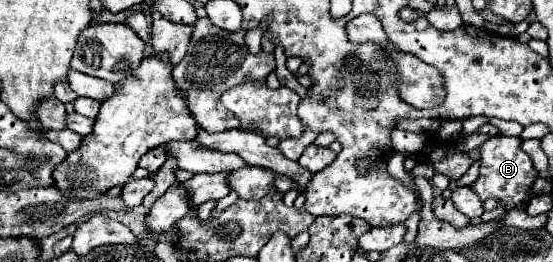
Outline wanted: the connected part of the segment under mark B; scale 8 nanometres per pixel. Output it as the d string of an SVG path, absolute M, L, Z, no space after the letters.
M498 135L498 137L492 137L488 139L482 147L482 165L480 165L480 175L478 179L470 185L470 189L476 191L476 195L486 201L488 197L494 197L494 199L500 199L506 203L508 209L516 207L516 205L526 205L529 201L529 196L534 185L534 179L536 179L536 169L532 159L522 151L520 147L520 137L504 137L504 135Z

